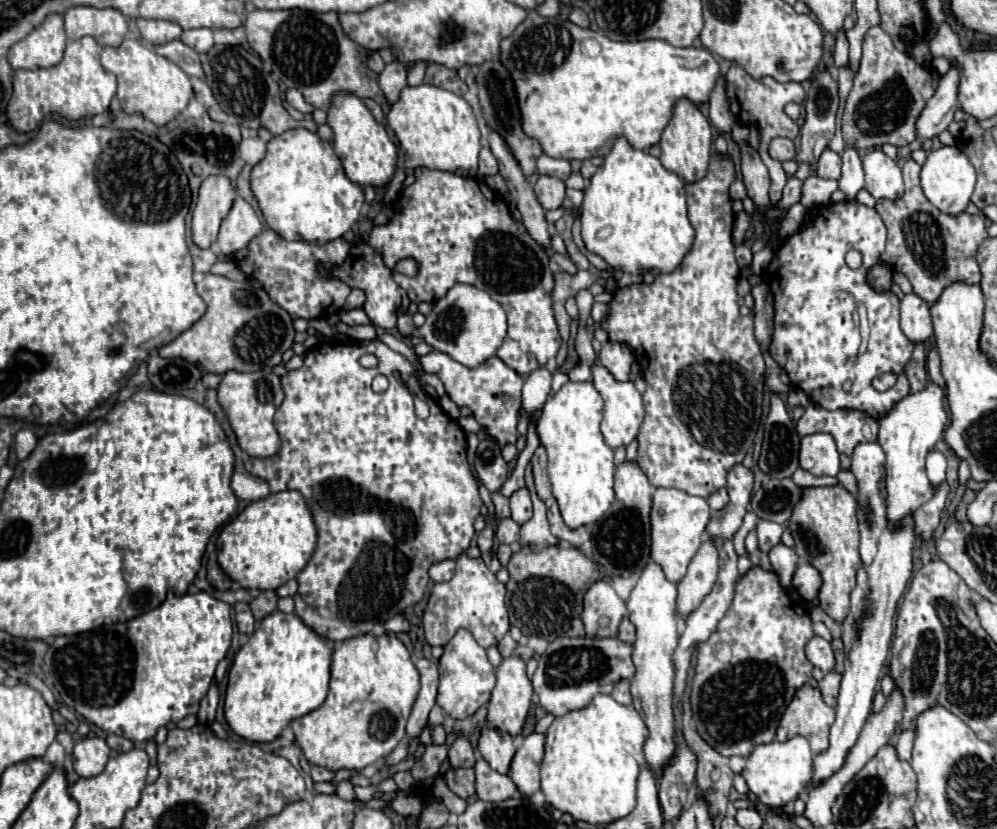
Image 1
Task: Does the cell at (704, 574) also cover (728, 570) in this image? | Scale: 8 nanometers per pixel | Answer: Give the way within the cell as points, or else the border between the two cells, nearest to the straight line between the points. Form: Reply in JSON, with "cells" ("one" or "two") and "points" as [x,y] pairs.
{"cells":"two","points":[[683,622],[692,611],[695,611],[702,604],[706,595],[712,591],[713,586],[716,584],[719,572],[718,547]]}

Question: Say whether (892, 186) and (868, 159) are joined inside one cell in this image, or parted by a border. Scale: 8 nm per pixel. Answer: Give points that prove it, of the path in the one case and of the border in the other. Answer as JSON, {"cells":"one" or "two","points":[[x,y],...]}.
{"cells":"one","points":[[887,189]]}

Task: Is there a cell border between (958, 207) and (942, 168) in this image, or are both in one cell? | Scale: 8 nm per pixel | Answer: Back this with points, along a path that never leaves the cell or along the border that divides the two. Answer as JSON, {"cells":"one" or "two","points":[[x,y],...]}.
{"cells":"one","points":[[960,204]]}

